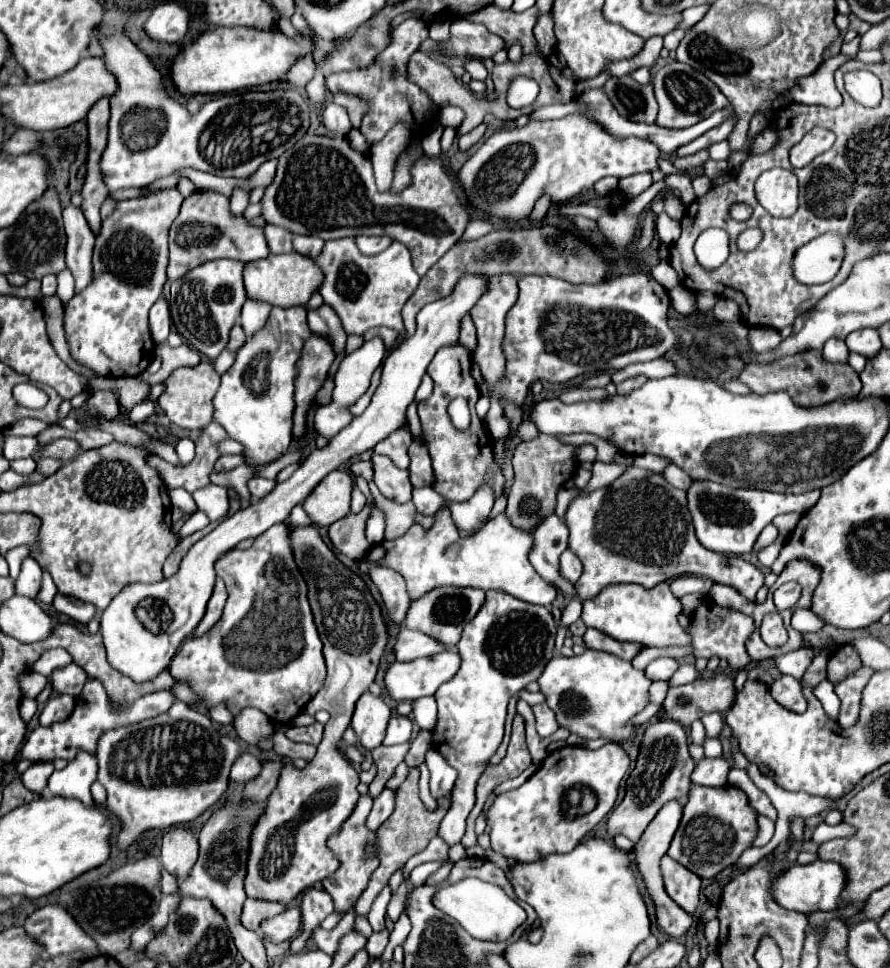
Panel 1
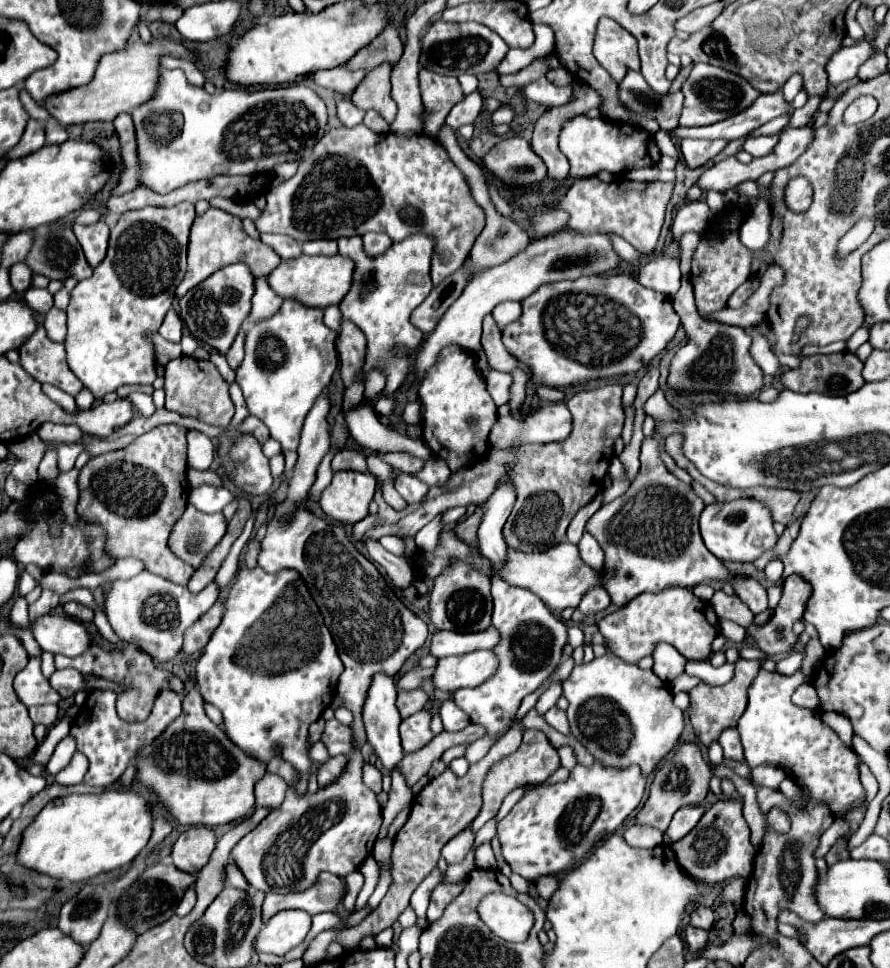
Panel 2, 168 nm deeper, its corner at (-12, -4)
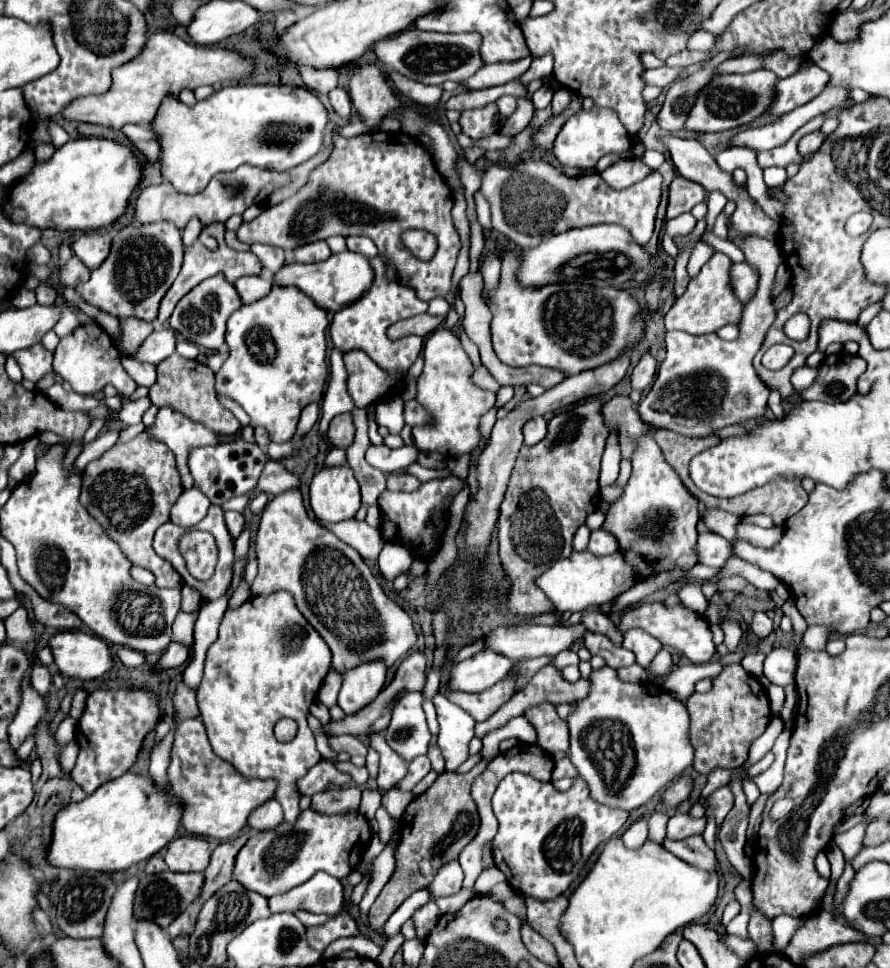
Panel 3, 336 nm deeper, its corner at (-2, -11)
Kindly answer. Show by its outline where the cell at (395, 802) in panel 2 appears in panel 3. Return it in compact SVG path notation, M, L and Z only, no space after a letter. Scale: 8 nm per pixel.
M418 756L416 760L412 760L412 762L408 764L408 772L406 772L406 776L396 784L396 788L408 792L408 790L412 790L428 772L430 772L430 760L428 760L426 756Z

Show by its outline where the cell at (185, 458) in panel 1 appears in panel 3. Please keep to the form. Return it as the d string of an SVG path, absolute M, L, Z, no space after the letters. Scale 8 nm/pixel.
M160 408L154 426L150 426L148 430L156 440L164 442L174 452L184 488L194 486L194 480L188 470L190 450L198 448L198 446L208 446L208 444L220 442L218 434L204 428L200 422L194 422L170 408Z

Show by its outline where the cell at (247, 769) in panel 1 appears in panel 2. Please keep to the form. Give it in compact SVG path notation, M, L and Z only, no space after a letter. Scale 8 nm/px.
M266 773L258 783L256 783L256 807L268 807L270 811L278 809L286 797L288 785L272 773Z

